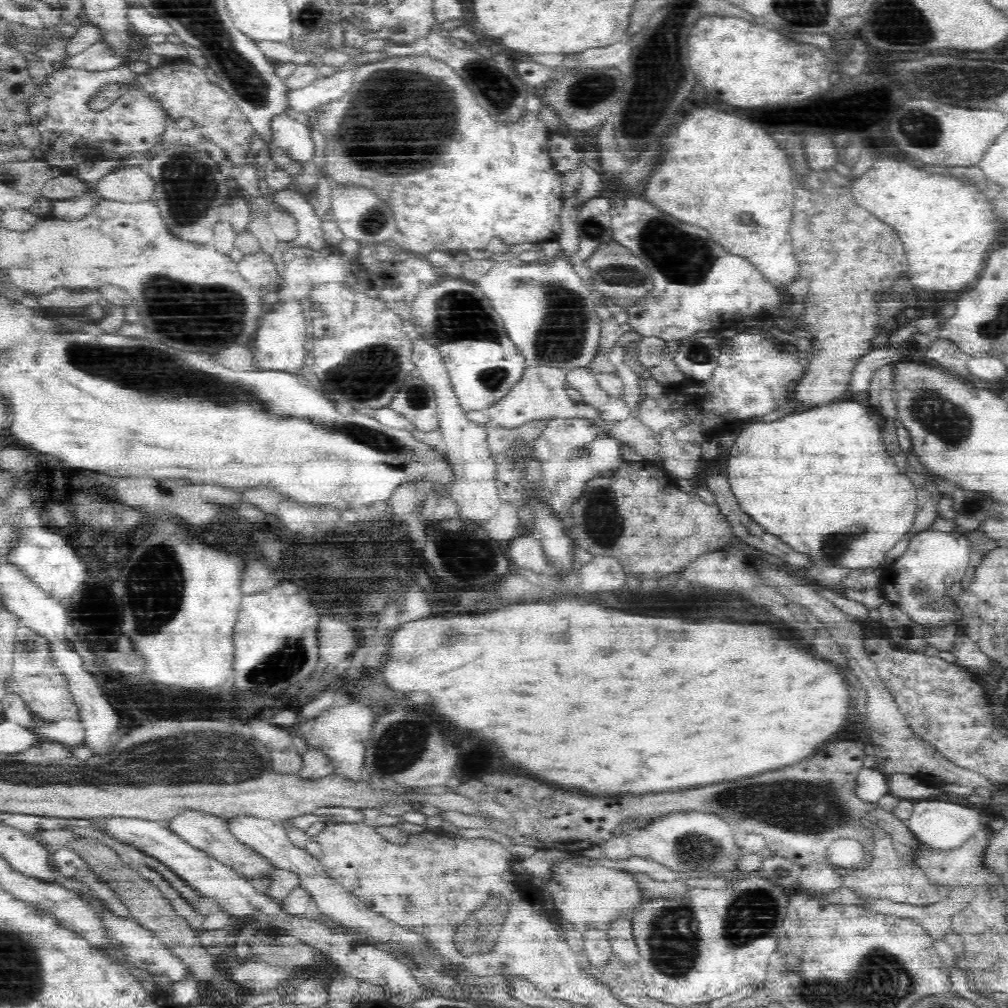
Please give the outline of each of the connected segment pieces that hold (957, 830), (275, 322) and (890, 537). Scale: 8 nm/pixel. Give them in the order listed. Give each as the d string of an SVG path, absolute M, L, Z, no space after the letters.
M946 797L915 800L910 816L904 823L910 834L914 835L914 839L935 850L956 848L972 838L978 830L987 828L987 821L980 816L978 810L969 807L968 803L952 802Z
M298 302L280 303L280 306L264 314L255 330L252 352L256 364L266 370L298 370L306 360L306 314L302 314Z
M847 397L826 405L818 405L818 408L812 408L812 410L806 410L806 412L790 414L790 416L774 420L774 422L750 422L738 434L736 444L734 444L734 448L730 452L730 458L728 458L728 464L726 464L728 482L730 482L728 485L730 485L730 490L734 492L740 508L752 520L756 520L766 532L780 536L782 542L790 544L794 550L807 554L813 563L829 567L838 565L850 570L870 568L870 566L882 564L884 558L886 558L886 552L894 550L894 544L904 538L904 534L910 530L910 526L916 518L916 510L918 510L916 508L916 494L918 494L918 490L912 486L912 482L904 474L900 474L896 470L896 464L894 464L892 456L886 454L880 428L872 418L876 418L876 416L870 416L870 412L862 404Z

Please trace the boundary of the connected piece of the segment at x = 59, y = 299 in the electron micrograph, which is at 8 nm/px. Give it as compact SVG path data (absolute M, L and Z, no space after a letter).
M55 288L46 294L38 295L42 307L83 307L84 304L102 302L103 296L98 289Z

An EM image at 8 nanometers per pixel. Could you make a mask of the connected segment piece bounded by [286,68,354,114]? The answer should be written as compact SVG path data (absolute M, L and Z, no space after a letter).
M342 68L335 74L326 77L318 77L313 84L302 88L286 88L286 101L288 108L294 112L312 114L320 105L338 100L346 95L352 88L354 70Z

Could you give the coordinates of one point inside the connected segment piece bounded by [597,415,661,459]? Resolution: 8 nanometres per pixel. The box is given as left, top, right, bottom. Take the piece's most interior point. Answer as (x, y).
(631, 430)

